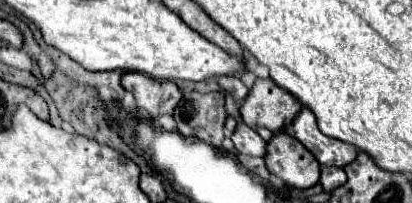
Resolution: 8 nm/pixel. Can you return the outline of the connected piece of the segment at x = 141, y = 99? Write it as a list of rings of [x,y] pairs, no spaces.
[[[124,73],[122,85],[130,91],[138,107],[148,113],[150,119],[160,117],[164,113],[174,113],[174,107],[182,99],[182,91],[172,81],[156,81],[142,73]]]

